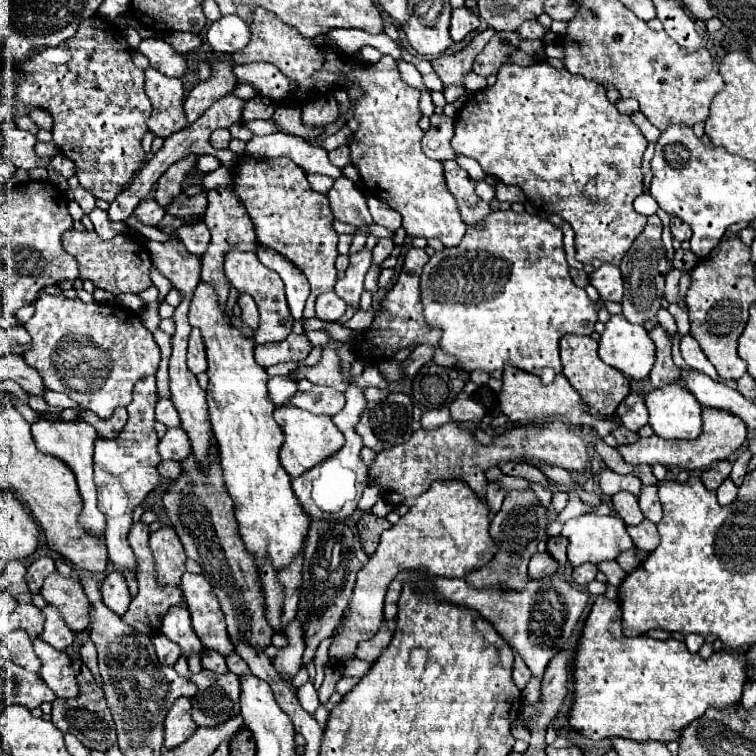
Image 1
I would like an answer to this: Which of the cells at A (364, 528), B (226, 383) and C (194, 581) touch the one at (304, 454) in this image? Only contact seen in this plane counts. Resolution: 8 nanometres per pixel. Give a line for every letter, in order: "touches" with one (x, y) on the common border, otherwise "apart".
A: apart
B: touches (282, 444)
C: apart

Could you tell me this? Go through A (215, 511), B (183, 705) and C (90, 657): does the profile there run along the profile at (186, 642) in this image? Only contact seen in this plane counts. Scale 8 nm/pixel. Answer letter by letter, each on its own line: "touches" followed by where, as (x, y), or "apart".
A: apart
B: apart
C: apart

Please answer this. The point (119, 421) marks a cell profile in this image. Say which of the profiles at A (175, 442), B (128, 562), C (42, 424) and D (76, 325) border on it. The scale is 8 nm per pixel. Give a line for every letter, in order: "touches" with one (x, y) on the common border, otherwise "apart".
A: apart
B: touches (120, 431)
C: touches (90, 424)
D: touches (102, 417)

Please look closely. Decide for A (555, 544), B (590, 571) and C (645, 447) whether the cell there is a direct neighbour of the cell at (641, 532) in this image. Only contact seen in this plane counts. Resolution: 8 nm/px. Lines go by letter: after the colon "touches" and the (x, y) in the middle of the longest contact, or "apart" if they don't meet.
A: apart
B: apart
C: apart

